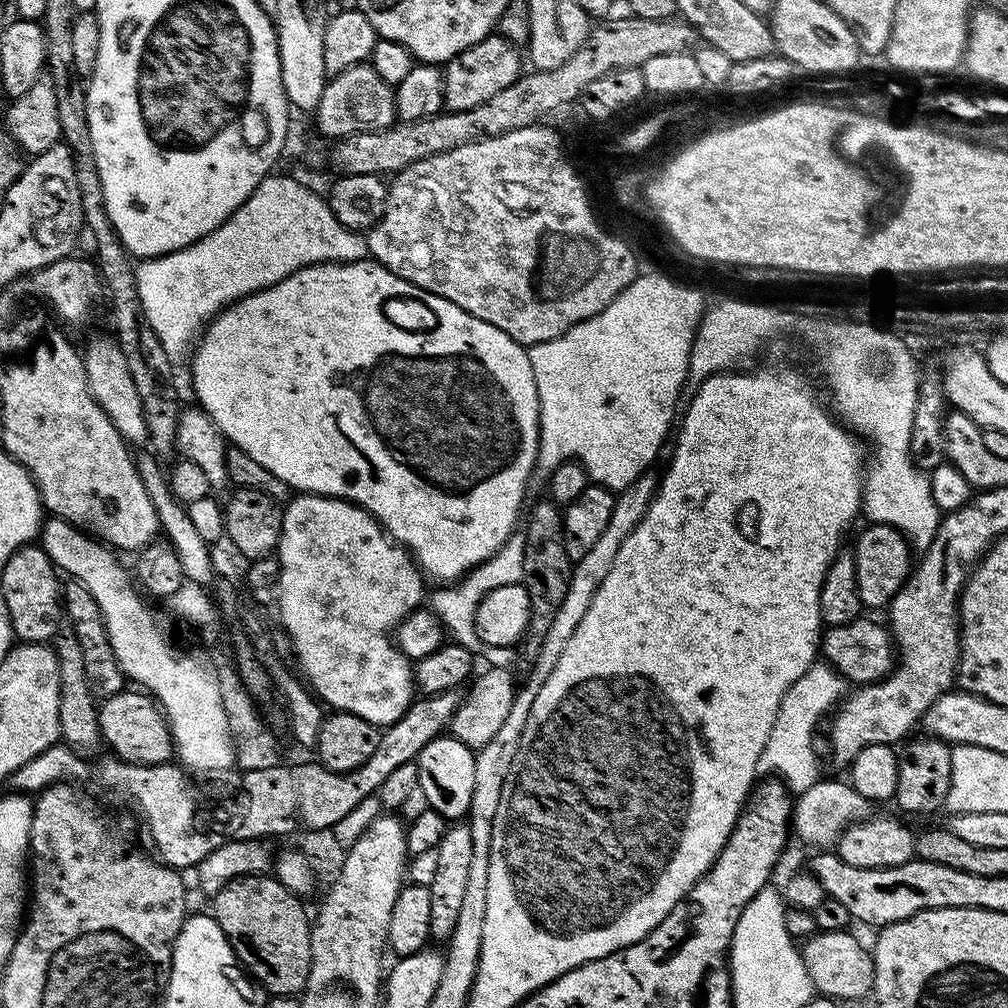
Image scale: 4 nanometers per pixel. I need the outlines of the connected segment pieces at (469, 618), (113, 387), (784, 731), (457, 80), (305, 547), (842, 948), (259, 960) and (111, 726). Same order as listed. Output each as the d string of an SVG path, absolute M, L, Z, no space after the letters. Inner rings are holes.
M514 534L507 540L498 551L496 551L490 559L479 564L477 568L471 572L464 573L459 582L453 583L451 586L440 586L436 593L430 596L430 611L439 618L444 624L444 631L455 643L460 644L466 650L470 650L474 654L480 654L485 651L486 645L480 641L480 636L476 632L476 611L482 602L482 598L486 598L486 594L490 594L490 590L498 590L498 586L510 586L511 584L519 584L524 579L524 571L522 570L522 558L524 557L524 537L520 534Z
M111 335L96 336L89 342L88 349L83 349L82 355L88 389L94 394L98 406L106 410L106 418L114 422L118 434L122 434L128 445L143 445L148 439L148 427L142 412L142 398L134 387L134 378L130 378L130 366L126 366L126 354L122 354L120 345Z
M824 662L814 664L806 674L798 678L783 695L774 726L770 730L768 745L760 756L759 771L764 774L779 774L779 777L796 794L806 791L821 779L820 764L812 749L814 728L822 715L840 702L846 692L846 682L839 673Z
M499 34L488 36L482 42L470 46L470 50L462 50L462 54L449 60L442 68L444 108L449 112L468 111L489 102L494 94L505 90L515 80L520 79L520 56L522 60L521 49Z
M296 494L291 497L290 500L287 501L283 505L282 508L284 517L282 518L282 530L280 531L280 543L278 545L278 555L280 557L280 586L278 589L278 605L280 604L280 620L279 623L282 625L285 632L287 632L289 638L292 639L292 647L294 649L294 660L297 660L300 663L300 668L304 671L303 679L306 681L307 687L311 689L313 693L329 709L335 710L337 712L349 712L350 714L354 714L358 718L362 718L366 722L370 722L371 724L377 726L387 726L393 724L394 722L398 722L398 718L402 718L402 714L406 714L406 710L409 706L412 705L414 699L414 681L412 678L412 669L414 667L413 661L409 660L407 656L404 655L404 651L398 647L396 641L394 639L394 633L397 628L400 627L400 623L405 620L410 613L415 612L417 608L421 607L425 603L426 600L426 592L424 596L424 580L426 581L425 573L422 571L419 564L416 563L415 560L412 559L411 552L408 551L407 548L393 542L388 533L385 532L384 527L381 526L380 523L376 520L375 516L372 516L365 510L365 508L360 508L357 504L352 504L349 500L339 500L338 498L334 498L333 496L314 496L311 494Z
M817 931L803 941L801 956L813 989L823 997L835 1000L854 1000L872 992L873 960L871 951L851 931Z
M261 874L229 881L211 897L210 904L210 914L218 922L222 934L226 934L247 975L263 991L265 988L269 997L299 997L312 969L312 924L310 912L304 909L305 901L282 886L275 875Z
M125 690L101 701L99 714L100 735L109 744L111 755L128 764L167 764L173 759L172 735L155 700L143 690Z

